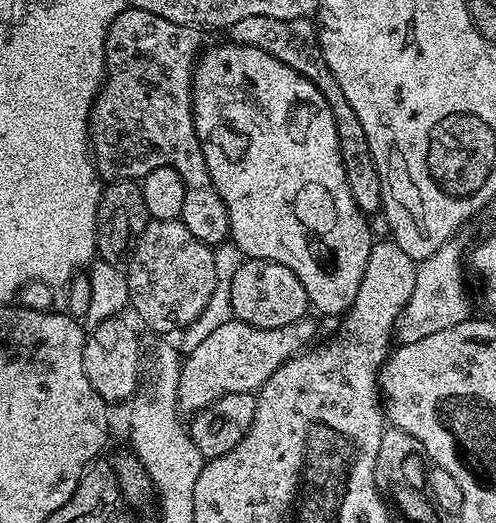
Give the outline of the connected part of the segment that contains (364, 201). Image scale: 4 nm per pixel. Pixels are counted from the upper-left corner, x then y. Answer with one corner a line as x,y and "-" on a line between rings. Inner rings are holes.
255,16
254,18
242,18
242,22
233,24
230,35
235,43
252,44
256,48
266,50
266,54
286,62
286,66
298,70
298,74
302,74
307,80
314,82
314,86
318,86
318,90
326,98
336,119
340,153
344,155
344,169
348,175
350,192
354,194
354,200
361,212
379,213
384,206
384,183
374,166
374,158
370,154
370,142
366,142
366,130
362,130
362,122
358,122
358,114
354,114
354,106
346,102
346,94
342,94
342,86
338,86
338,78
334,78
330,66
326,66
326,58
320,49
317,25
308,18
279,20

